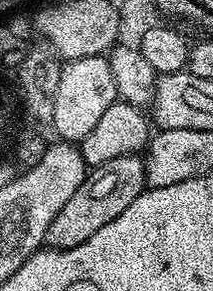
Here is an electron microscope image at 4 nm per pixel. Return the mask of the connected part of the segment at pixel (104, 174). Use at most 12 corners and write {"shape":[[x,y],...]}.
{"shape":[[141,156],[91,168],[45,244],[80,247],[146,185]]}

